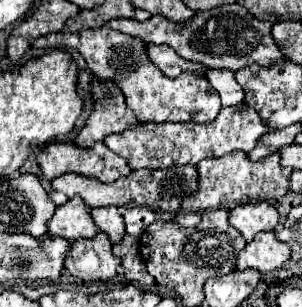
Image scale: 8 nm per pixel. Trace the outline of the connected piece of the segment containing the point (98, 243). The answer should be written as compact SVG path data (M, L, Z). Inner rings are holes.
M106 233L92 239L76 239L66 257L66 271L84 281L106 281L116 275L120 257L112 253L112 243Z

